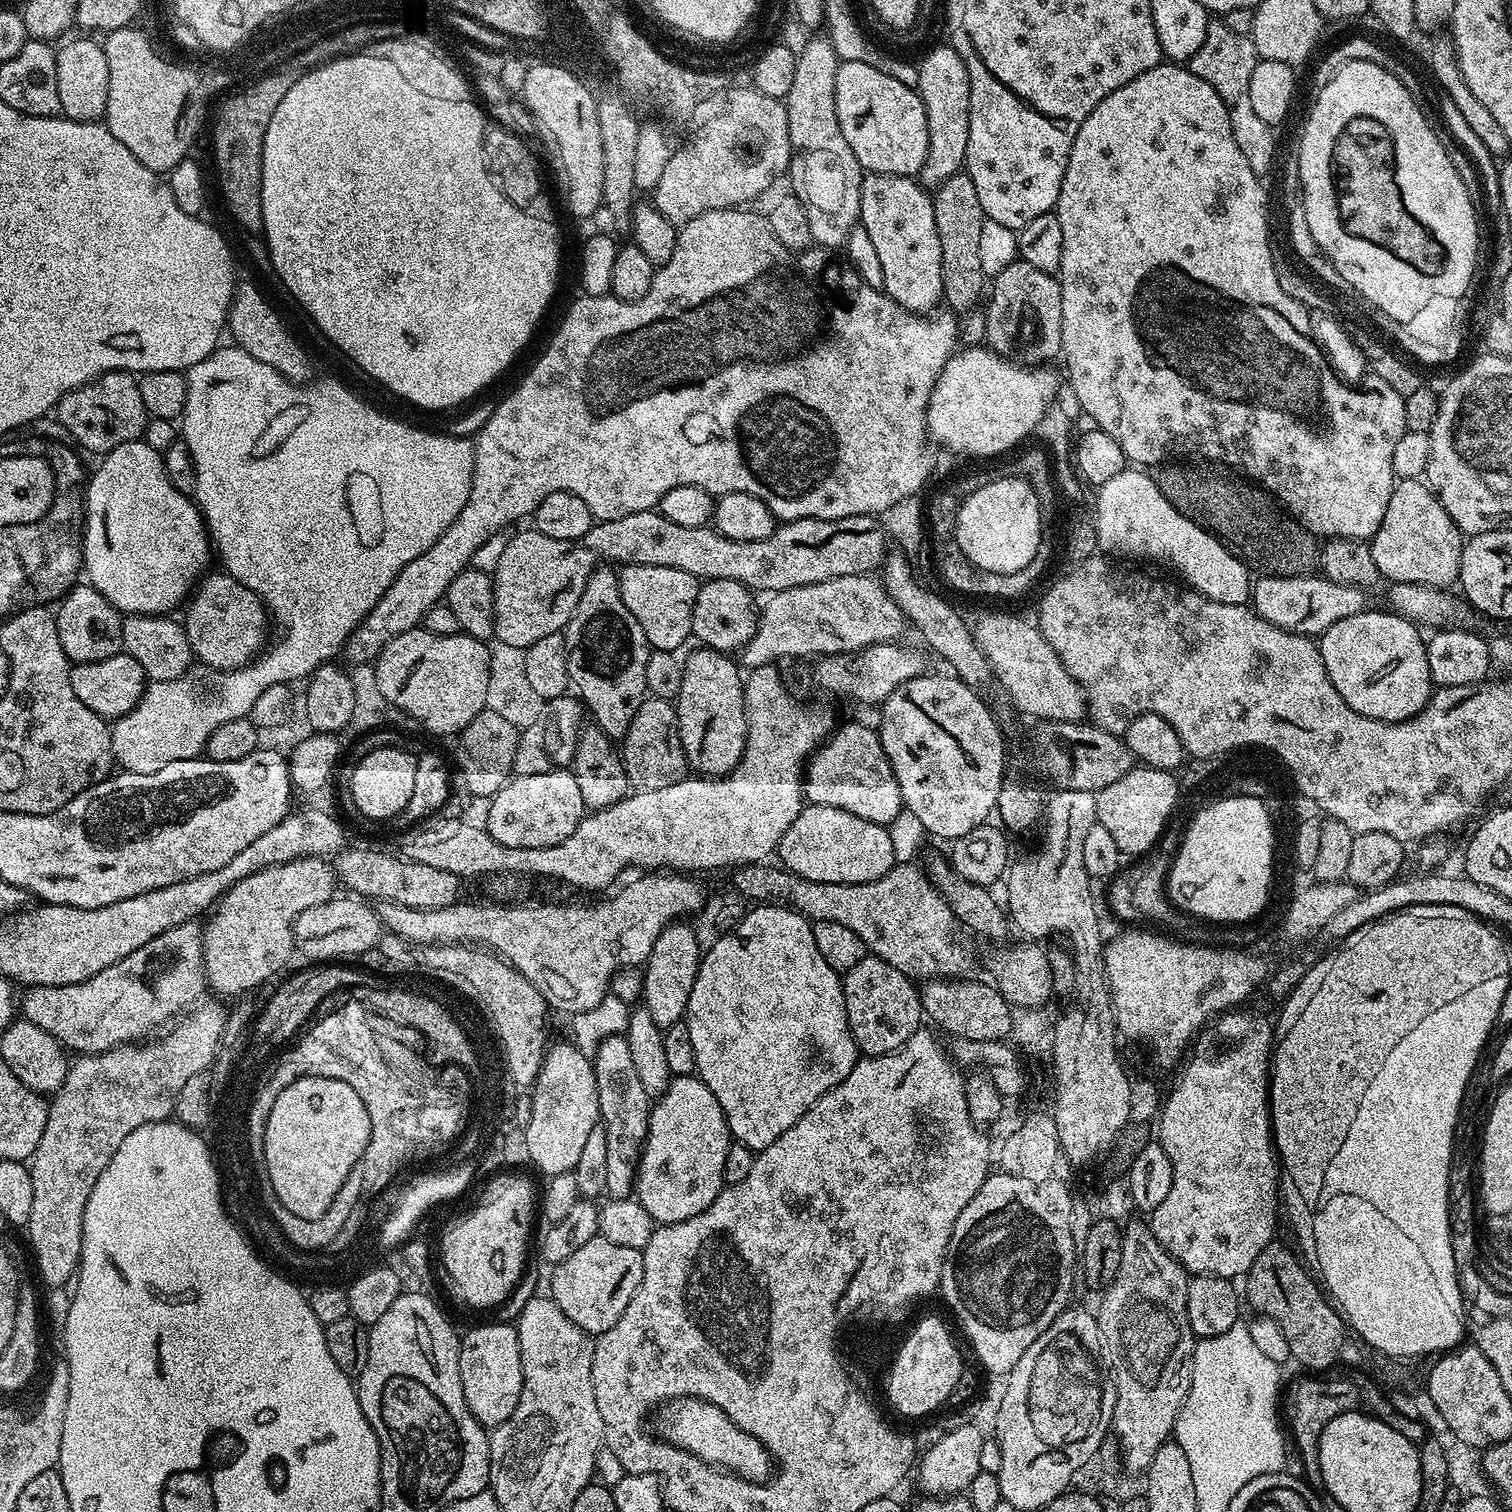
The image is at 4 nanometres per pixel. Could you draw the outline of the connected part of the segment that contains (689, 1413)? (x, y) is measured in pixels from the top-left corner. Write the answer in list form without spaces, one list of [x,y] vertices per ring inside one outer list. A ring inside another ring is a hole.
[[[681,1396],[679,1400],[661,1403],[655,1416],[654,1432],[659,1439],[686,1450],[713,1468],[753,1482],[767,1481],[773,1475],[774,1461],[768,1448],[708,1400],[699,1400],[697,1396]]]

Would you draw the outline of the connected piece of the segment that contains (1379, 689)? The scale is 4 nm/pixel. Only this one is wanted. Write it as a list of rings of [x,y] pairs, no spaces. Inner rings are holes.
[[[1365,610],[1354,614],[1353,617],[1342,618],[1330,625],[1319,637],[1318,643],[1322,662],[1326,662],[1326,674],[1330,674],[1330,682],[1334,682],[1338,694],[1346,698],[1348,705],[1363,716],[1397,724],[1400,720],[1409,720],[1410,717],[1417,716],[1427,706],[1432,699],[1434,685],[1430,662],[1426,658],[1428,646],[1425,637],[1420,637],[1421,629],[1391,610],[1383,611]]]

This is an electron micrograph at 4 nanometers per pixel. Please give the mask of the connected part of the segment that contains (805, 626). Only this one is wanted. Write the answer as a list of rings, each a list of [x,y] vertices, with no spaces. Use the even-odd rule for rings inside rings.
[[[868,574],[847,575],[771,593],[757,617],[754,638],[741,649],[741,665],[751,670],[780,658],[847,654],[901,639],[907,619],[883,583],[874,579]]]

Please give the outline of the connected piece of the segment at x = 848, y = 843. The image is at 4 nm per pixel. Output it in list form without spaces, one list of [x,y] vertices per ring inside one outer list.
[[[808,804],[780,839],[779,863],[810,882],[861,884],[877,880],[897,863],[889,829],[834,806]]]

